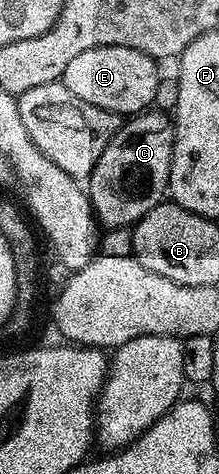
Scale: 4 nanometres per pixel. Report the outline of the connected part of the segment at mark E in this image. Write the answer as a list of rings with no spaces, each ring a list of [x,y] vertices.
[[[100,46],[84,50],[84,54],[72,58],[60,83],[68,86],[76,98],[84,98],[84,102],[92,102],[92,106],[100,106],[109,112],[117,112],[119,117],[129,118],[147,111],[154,104],[156,86],[160,79],[157,67],[159,65],[154,57],[140,50],[124,46]]]

